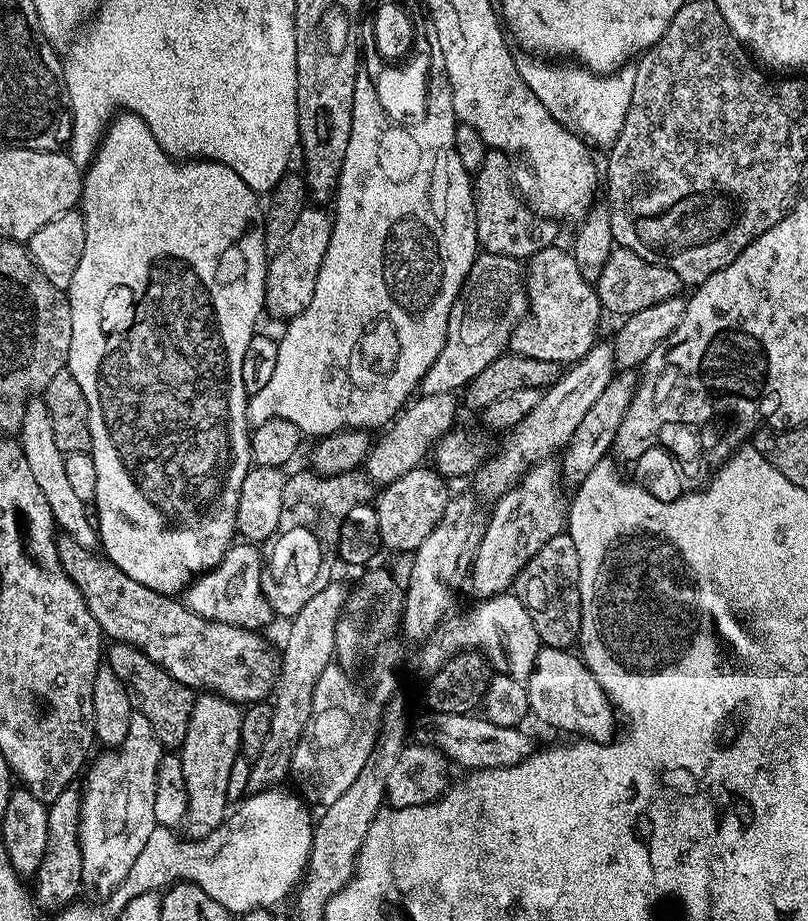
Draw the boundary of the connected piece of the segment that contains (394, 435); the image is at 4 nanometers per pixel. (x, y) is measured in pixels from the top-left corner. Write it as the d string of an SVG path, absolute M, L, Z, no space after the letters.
M453 392L442 394L419 395L415 397L394 419L384 435L373 443L371 451L364 463L364 473L373 485L384 487L392 481L396 481L410 470L419 467L425 460L426 452L431 451L437 440L451 431L455 422L453 420L459 399Z

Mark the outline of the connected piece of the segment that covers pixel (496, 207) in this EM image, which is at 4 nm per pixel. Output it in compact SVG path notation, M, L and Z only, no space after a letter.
M488 150L484 153L484 167L474 176L476 198L476 229L480 248L490 254L502 254L521 262L538 250L557 243L561 225L533 212L516 190L512 179L513 165L505 152Z

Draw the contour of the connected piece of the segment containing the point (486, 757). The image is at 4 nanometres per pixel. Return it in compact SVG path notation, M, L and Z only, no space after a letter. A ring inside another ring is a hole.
M425 711L420 721L410 728L415 743L430 744L448 757L453 765L461 764L464 770L481 768L509 768L532 755L534 745L520 728L494 726L494 722L480 714L436 713ZM416 735L416 736L415 736Z

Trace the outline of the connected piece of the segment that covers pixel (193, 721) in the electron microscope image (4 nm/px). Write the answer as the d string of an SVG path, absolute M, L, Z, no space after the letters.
M197 695L190 714L186 738L178 749L188 795L188 809L182 825L185 837L199 838L210 834L219 824L223 824L229 815L228 787L232 784L232 767L236 764L236 756L238 760L241 755L241 730L241 705L232 703L222 696Z

